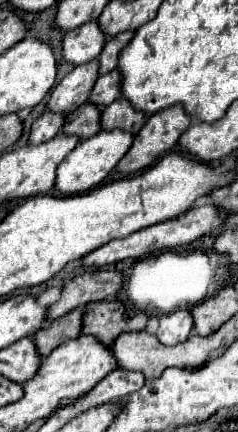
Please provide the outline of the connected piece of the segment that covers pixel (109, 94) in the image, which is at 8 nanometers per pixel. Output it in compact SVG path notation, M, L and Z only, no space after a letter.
M112 70L98 78L98 82L90 94L90 102L98 104L98 106L108 106L118 98L120 98L120 72Z

